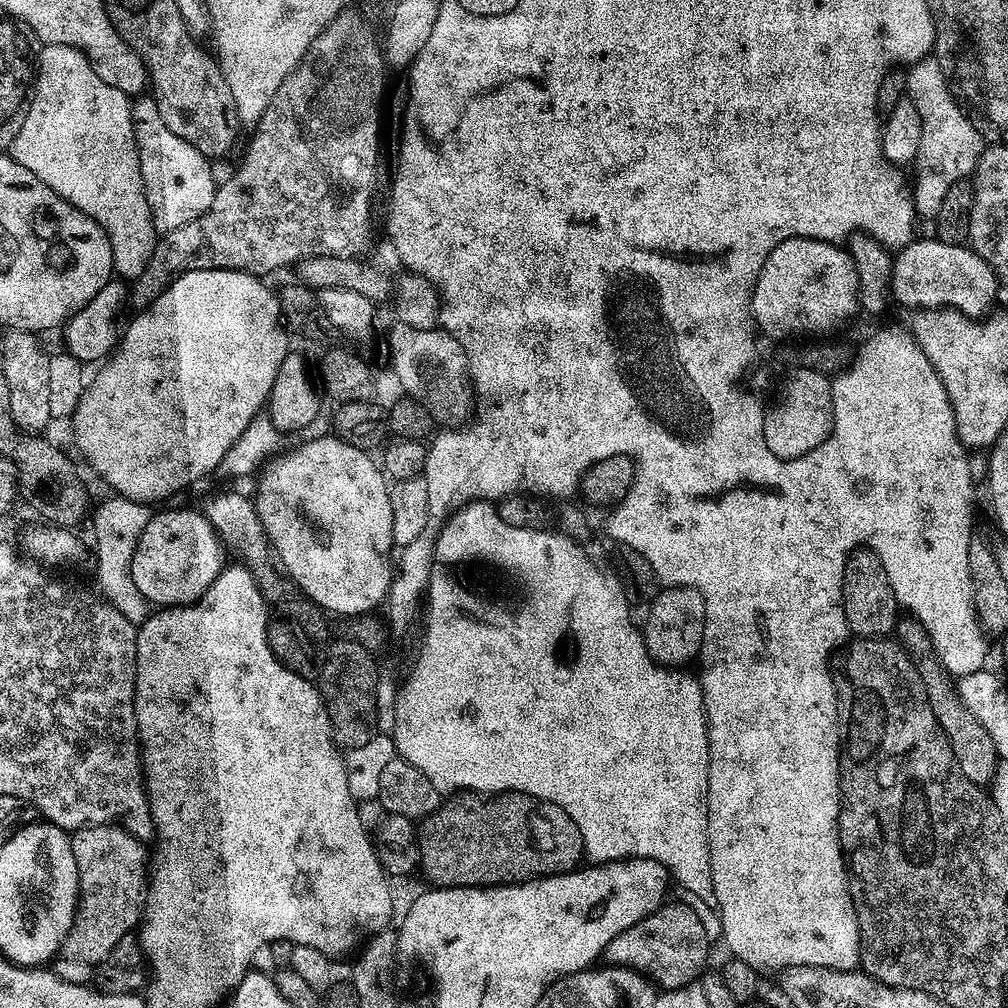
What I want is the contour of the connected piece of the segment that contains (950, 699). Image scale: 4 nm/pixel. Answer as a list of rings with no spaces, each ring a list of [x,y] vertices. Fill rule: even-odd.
[[[915,618],[907,619],[897,619],[894,629],[895,639],[904,649],[904,653],[912,660],[912,665],[918,670],[920,681],[926,690],[926,698],[930,702],[930,710],[934,710],[934,718],[938,718],[950,746],[954,750],[954,756],[962,774],[966,774],[966,778],[970,778],[970,782],[975,784],[991,785],[992,780],[996,777],[998,763],[994,738],[990,738],[990,734],[986,734],[982,722],[978,722],[978,718],[974,718],[974,714],[970,714],[970,706],[966,706],[966,702],[962,702],[957,681],[954,679],[953,673],[948,672],[938,658],[930,640],[930,634],[924,629],[922,622]]]

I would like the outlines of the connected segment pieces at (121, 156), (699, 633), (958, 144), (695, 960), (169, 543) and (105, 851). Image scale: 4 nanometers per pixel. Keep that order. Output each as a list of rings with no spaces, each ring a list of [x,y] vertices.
[[[46,44],[39,49],[34,87],[28,106],[24,109],[22,130],[16,132],[10,155],[18,166],[26,166],[34,178],[46,182],[54,194],[98,222],[98,226],[110,238],[112,267],[117,277],[139,278],[143,274],[156,249],[158,233],[144,193],[132,125],[132,104],[125,92],[102,82],[94,66],[90,66],[83,52],[74,46]]]
[[[665,587],[647,605],[648,621],[642,624],[644,647],[655,663],[676,670],[697,659],[704,637],[704,599],[693,588]]]
[[[934,58],[916,61],[907,69],[907,95],[915,103],[922,118],[922,142],[918,142],[918,154],[914,161],[916,184],[911,185],[912,200],[921,217],[934,218],[942,207],[950,186],[954,182],[971,177],[980,161],[980,154],[986,147],[986,141],[975,128],[973,117],[964,116],[953,107],[945,91],[942,68]]]
[[[665,903],[642,922],[622,930],[604,948],[603,959],[609,965],[630,968],[661,989],[685,988],[699,981],[708,960],[708,932],[700,916],[684,904]]]
[[[184,508],[173,512],[157,511],[136,543],[132,577],[149,605],[195,604],[225,567],[223,550],[220,537],[203,511],[187,512]]]
[[[119,823],[94,824],[71,833],[78,866],[80,900],[76,917],[64,938],[62,956],[76,964],[100,964],[123,936],[139,925],[146,891],[145,845]]]

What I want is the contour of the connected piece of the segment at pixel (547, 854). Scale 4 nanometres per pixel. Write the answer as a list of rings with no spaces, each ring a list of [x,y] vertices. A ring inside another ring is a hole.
[[[461,790],[418,824],[419,871],[438,888],[474,888],[493,884],[521,884],[539,876],[573,871],[585,853],[574,818],[554,800],[539,800],[531,792],[470,792]]]

